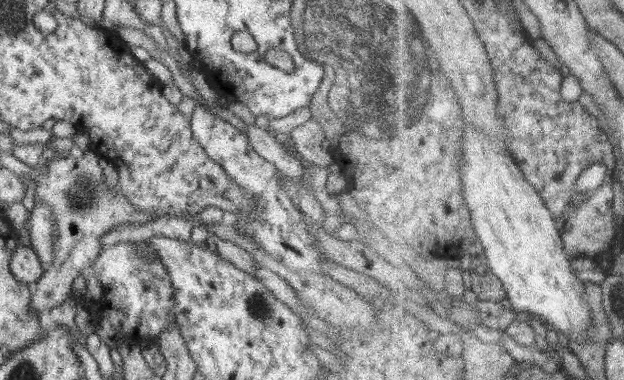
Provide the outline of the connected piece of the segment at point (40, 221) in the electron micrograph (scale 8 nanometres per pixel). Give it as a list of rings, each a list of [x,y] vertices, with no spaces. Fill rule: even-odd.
[[[35,204],[30,216],[30,247],[38,254],[42,268],[52,266],[55,254],[52,246],[53,209],[44,204]]]

